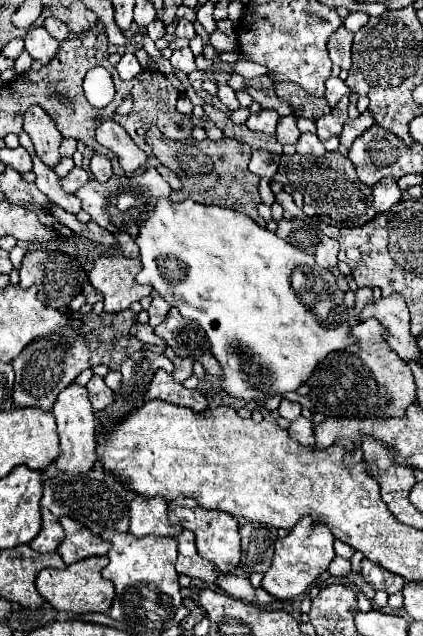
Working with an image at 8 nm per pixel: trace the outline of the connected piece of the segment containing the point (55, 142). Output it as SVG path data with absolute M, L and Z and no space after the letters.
M34 104L24 114L24 132L34 142L36 154L44 160L44 164L54 168L60 160L58 146L62 142L62 134L58 132L54 120L40 106Z

